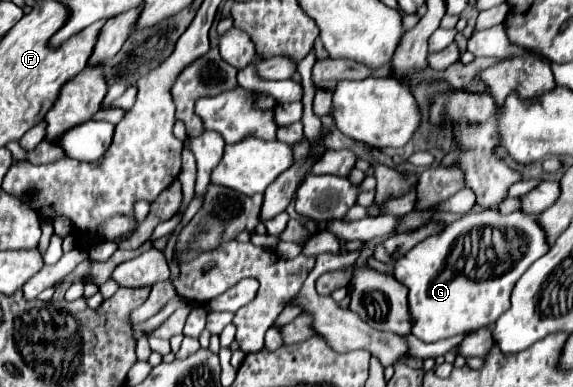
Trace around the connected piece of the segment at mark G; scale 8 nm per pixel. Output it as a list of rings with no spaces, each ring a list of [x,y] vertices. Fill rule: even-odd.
[[[469,212],[439,234],[421,240],[395,262],[397,280],[409,288],[409,310],[415,320],[413,334],[423,342],[437,342],[441,338],[467,334],[487,324],[495,324],[497,318],[511,306],[509,296],[515,282],[547,250],[549,244],[545,230],[539,224],[539,214],[525,212]],[[465,238],[469,238],[469,244],[481,244],[481,240],[497,240],[499,250],[493,258],[493,278],[469,278],[459,268],[459,260],[465,256],[463,250],[459,250],[459,244]]]

